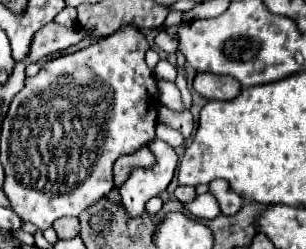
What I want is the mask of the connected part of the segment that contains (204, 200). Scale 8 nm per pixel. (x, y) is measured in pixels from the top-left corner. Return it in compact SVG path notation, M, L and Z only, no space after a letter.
M211 192L197 196L195 202L185 204L185 208L187 208L195 218L213 220L213 218L219 216L219 204L217 204L217 198L215 198Z

